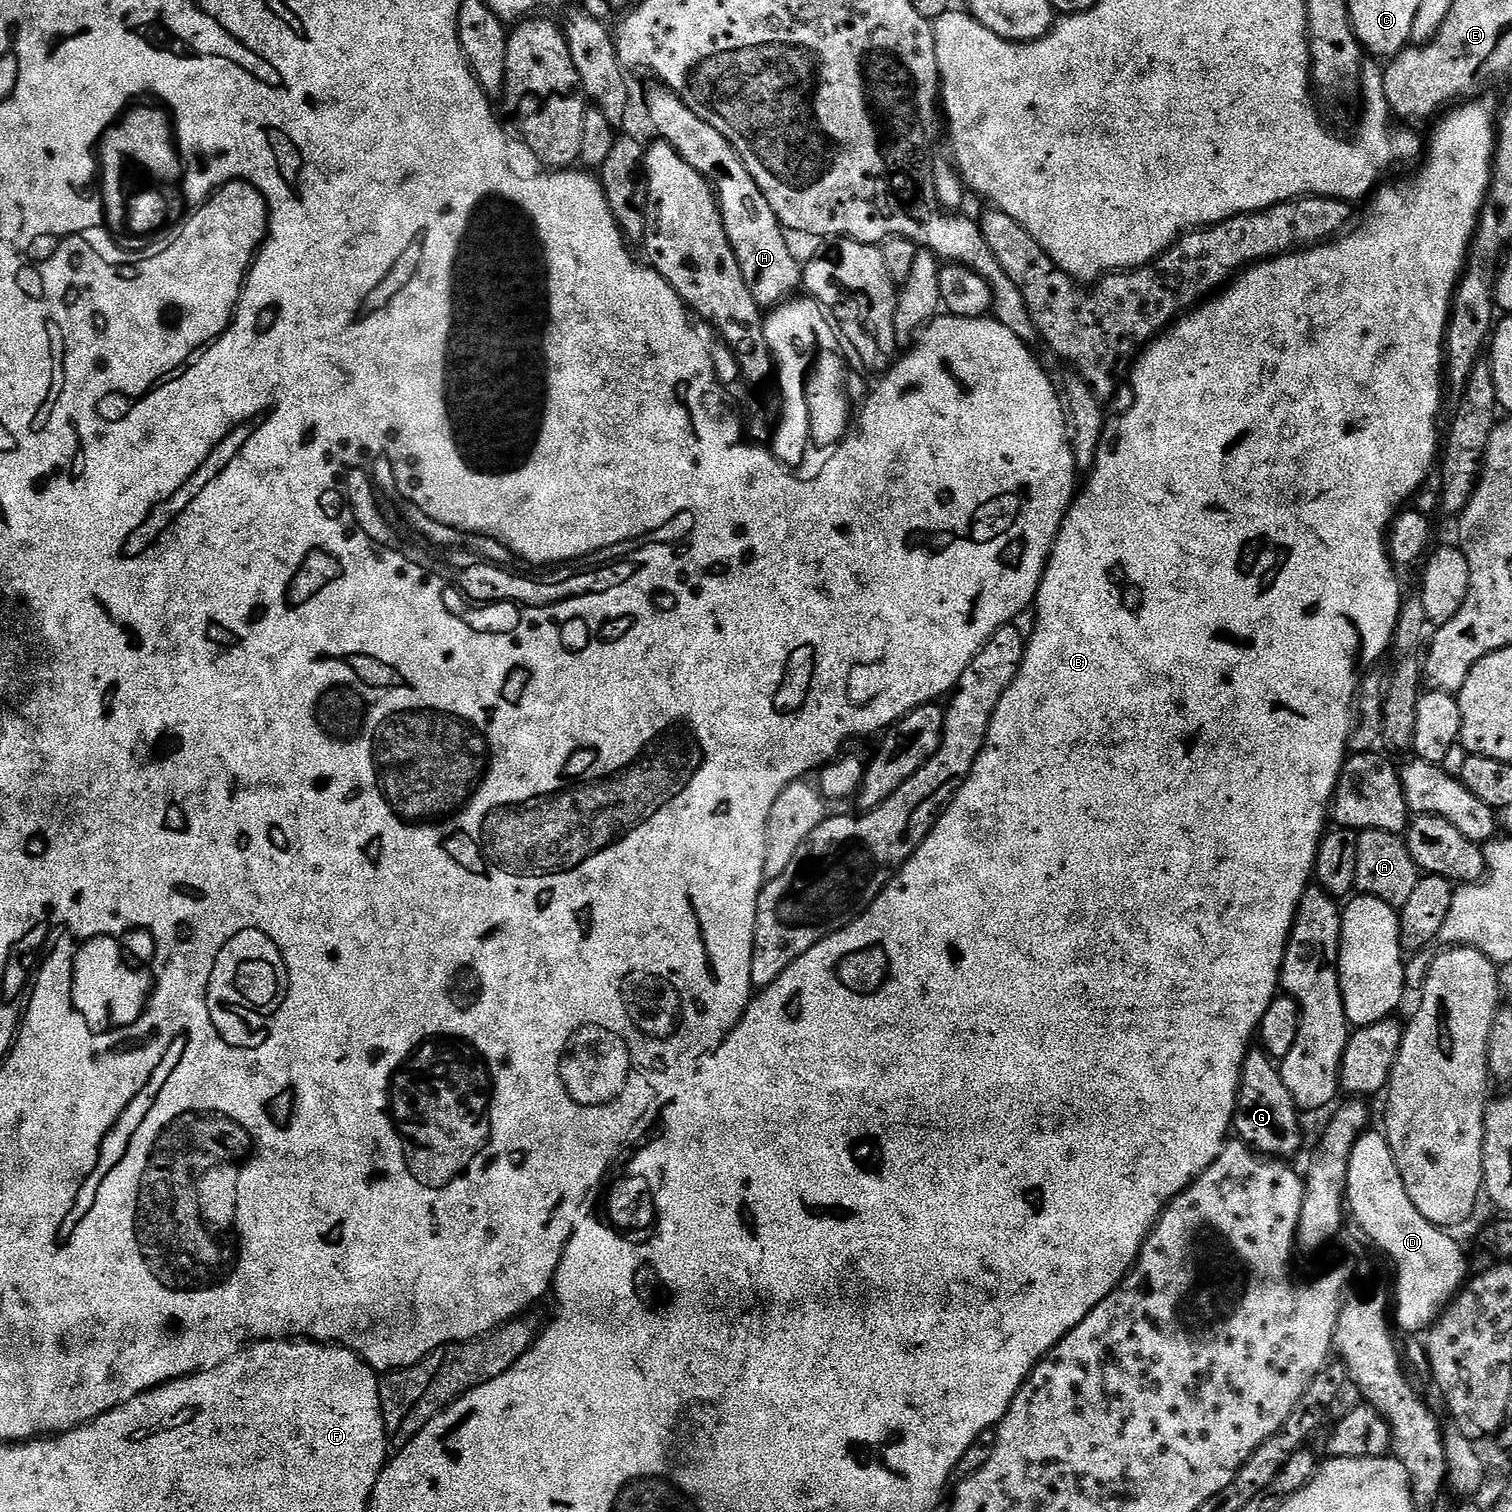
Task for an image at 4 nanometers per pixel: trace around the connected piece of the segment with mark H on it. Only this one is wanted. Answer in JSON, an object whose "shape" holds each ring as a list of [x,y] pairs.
{"shape":[[[655,86],[648,92],[648,120],[656,127],[659,139],[669,144],[687,164],[694,166],[698,174],[708,179],[714,186],[716,203],[720,206],[722,222],[726,230],[726,238],[730,238],[730,246],[734,250],[734,258],[738,258],[738,270],[742,270],[742,278],[746,282],[746,290],[754,298],[761,309],[771,310],[788,300],[801,287],[801,261],[796,261],[792,248],[788,245],[786,229],[780,223],[778,214],[774,214],[774,206],[766,202],[766,194],[758,190],[758,182],[746,170],[742,158],[732,144],[714,126],[702,122],[694,110],[690,110],[679,96],[675,96],[668,88]]]}

